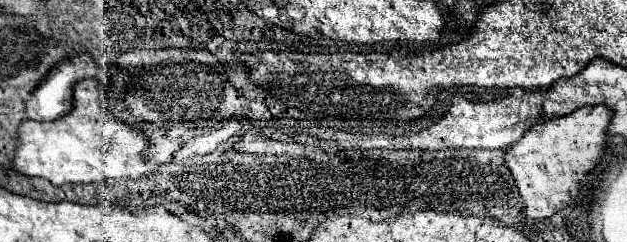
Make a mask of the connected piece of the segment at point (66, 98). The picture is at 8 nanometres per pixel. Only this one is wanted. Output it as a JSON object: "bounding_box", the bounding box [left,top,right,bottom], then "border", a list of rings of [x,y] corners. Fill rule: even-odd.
{"bounding_box":[25,65,77,121],"border":[[[71,65],[53,69],[25,99],[25,115],[35,121],[53,121],[69,113],[77,75]]]}

